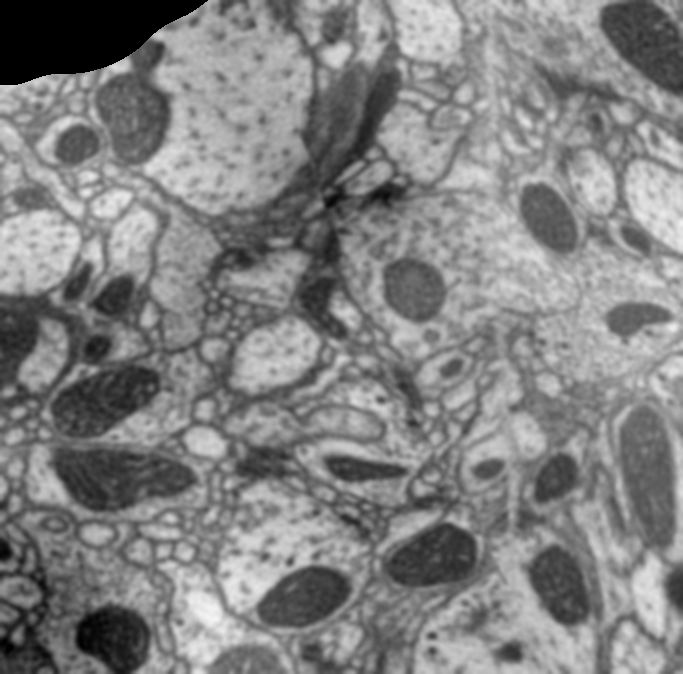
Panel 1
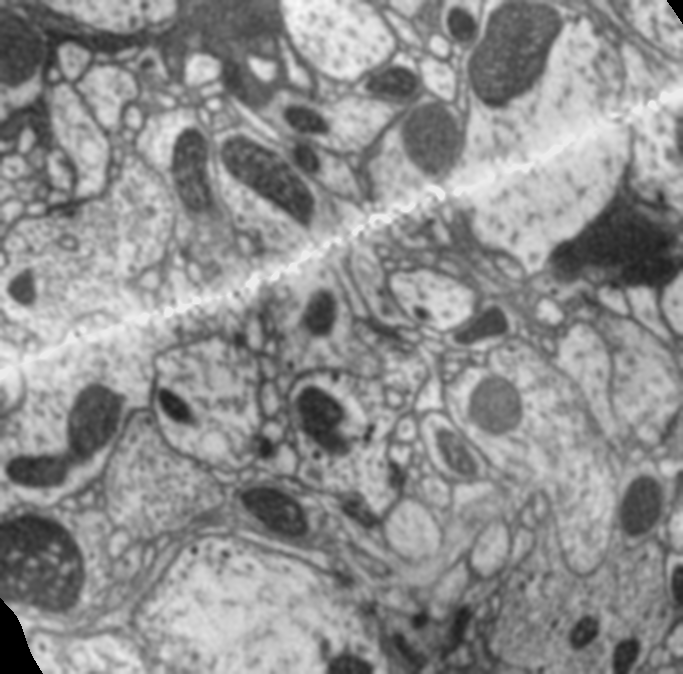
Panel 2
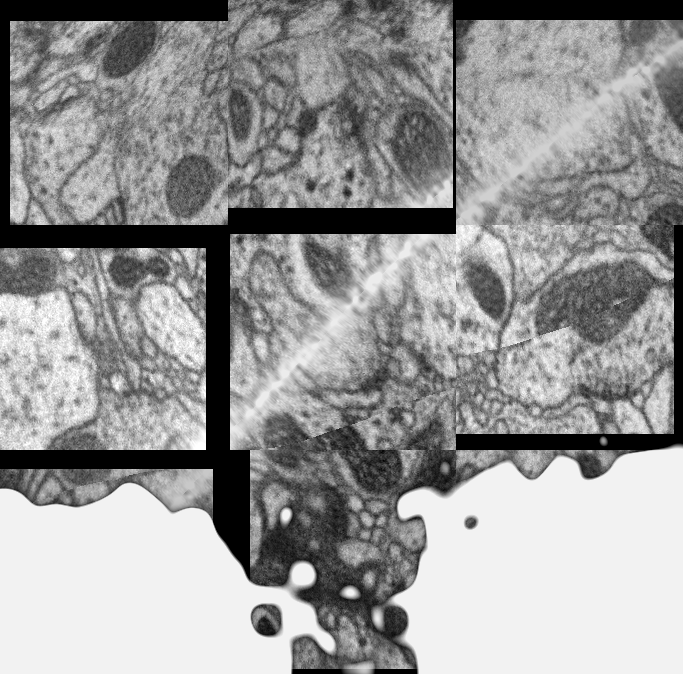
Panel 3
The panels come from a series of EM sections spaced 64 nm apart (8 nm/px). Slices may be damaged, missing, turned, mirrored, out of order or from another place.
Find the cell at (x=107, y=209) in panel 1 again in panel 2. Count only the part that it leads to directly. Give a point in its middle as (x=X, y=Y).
(x=439, y=78)

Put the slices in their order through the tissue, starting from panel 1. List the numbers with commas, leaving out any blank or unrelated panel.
1, 3, 2

